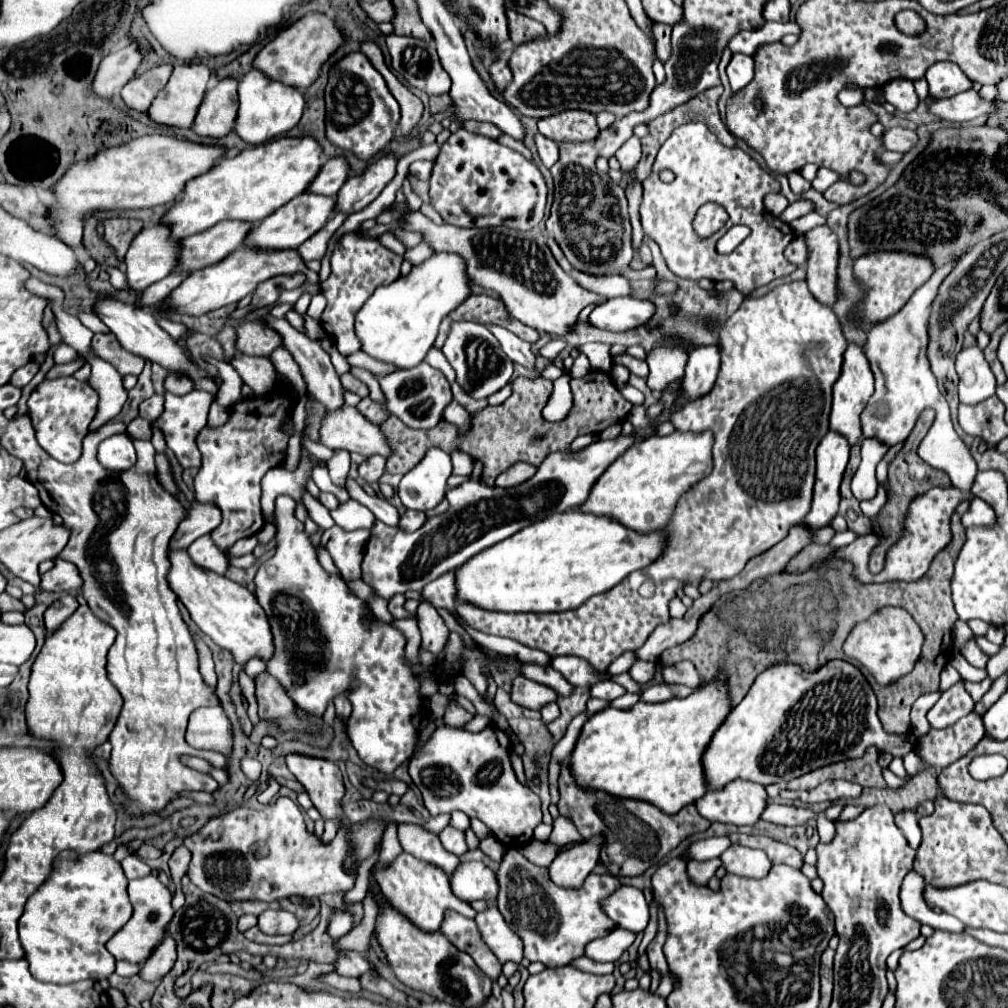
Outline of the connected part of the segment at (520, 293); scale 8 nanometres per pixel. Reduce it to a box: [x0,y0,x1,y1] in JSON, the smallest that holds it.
[397,208,607,334]

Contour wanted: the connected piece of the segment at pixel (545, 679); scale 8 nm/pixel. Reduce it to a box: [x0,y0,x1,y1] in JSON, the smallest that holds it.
[521,664,575,696]

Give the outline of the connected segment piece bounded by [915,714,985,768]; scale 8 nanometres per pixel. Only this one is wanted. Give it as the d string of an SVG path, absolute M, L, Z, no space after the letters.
M969 714L949 728L931 728L927 734L917 738L915 752L935 768L945 768L955 760L963 758L983 738L983 722L979 714Z

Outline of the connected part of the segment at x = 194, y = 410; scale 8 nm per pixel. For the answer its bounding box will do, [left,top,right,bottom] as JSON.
[153,390,213,468]

